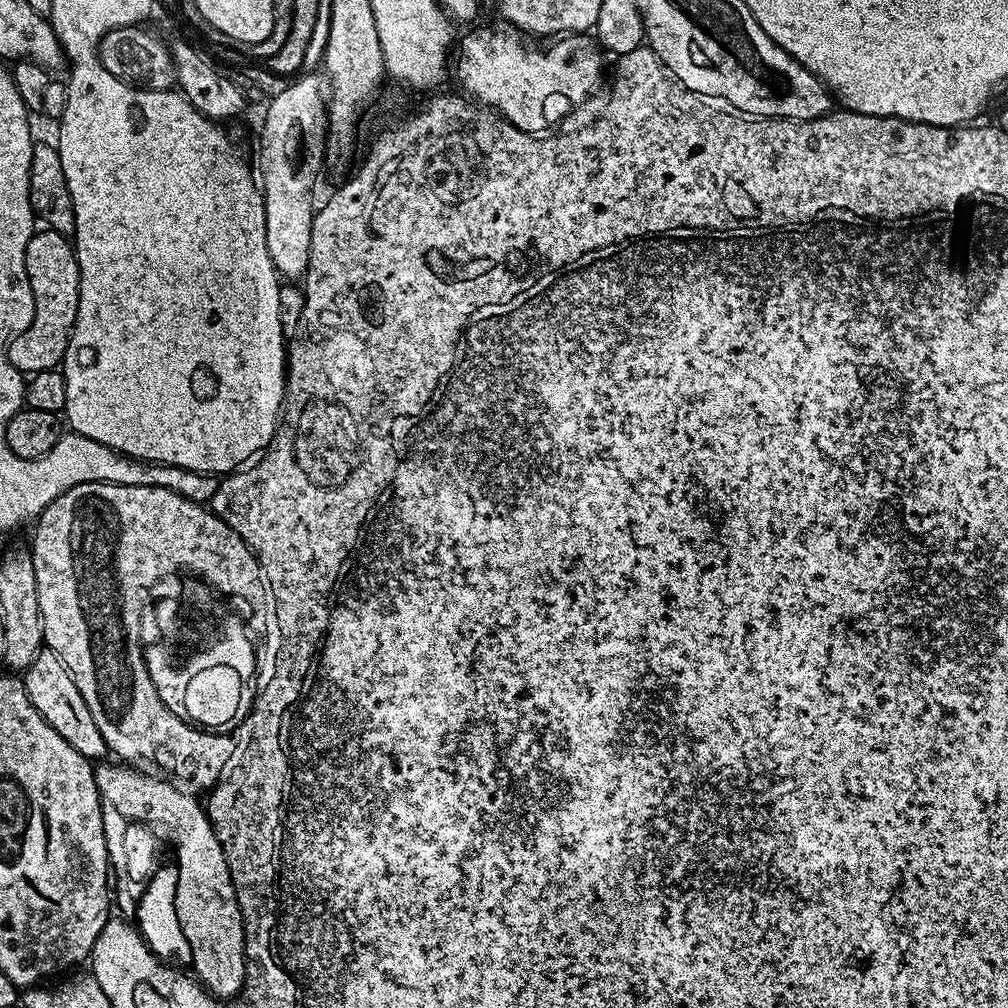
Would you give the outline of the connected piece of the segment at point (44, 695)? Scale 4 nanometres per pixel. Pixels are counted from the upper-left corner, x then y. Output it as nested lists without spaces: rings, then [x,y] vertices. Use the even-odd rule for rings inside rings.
[[[47,646],[41,648],[34,662],[24,669],[22,679],[26,694],[38,714],[42,714],[42,718],[46,718],[46,722],[50,722],[50,726],[54,726],[54,730],[58,730],[58,734],[62,734],[62,738],[66,738],[66,742],[78,750],[78,754],[93,762],[99,761],[100,755],[105,755],[106,745],[94,722],[94,714],[90,714],[90,706],[86,706],[82,694],[78,694],[78,686],[74,686],[74,678],[58,654],[54,654]]]

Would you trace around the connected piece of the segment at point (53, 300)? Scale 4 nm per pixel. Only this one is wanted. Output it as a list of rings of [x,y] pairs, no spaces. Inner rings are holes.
[[[33,231],[24,255],[30,290],[34,294],[34,318],[26,330],[16,333],[8,342],[8,361],[25,374],[50,372],[61,367],[78,314],[80,271],[75,247],[61,232],[43,231]]]

